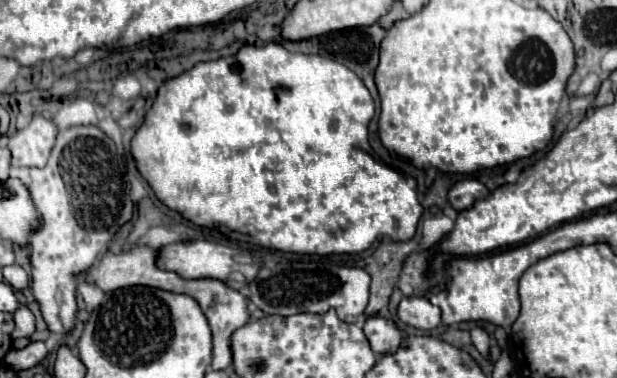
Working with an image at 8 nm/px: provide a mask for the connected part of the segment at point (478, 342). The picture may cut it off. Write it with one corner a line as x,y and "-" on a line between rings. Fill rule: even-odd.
474,327
474,329
470,331
470,337
472,337
472,345
478,349
478,353
488,359
488,347
490,347
490,337
488,337
488,333
482,331
480,327

